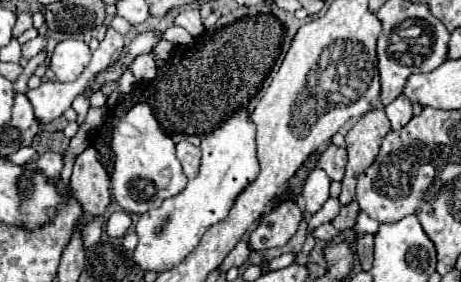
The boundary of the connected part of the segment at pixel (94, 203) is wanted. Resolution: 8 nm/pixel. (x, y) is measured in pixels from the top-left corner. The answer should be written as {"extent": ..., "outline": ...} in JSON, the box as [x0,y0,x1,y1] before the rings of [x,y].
{"extent":[70,147,110,223],"outline":[[[88,147],[82,155],[76,157],[70,189],[86,211],[82,223],[88,223],[94,215],[104,215],[104,209],[110,203],[110,177],[98,161],[94,147]]]}

